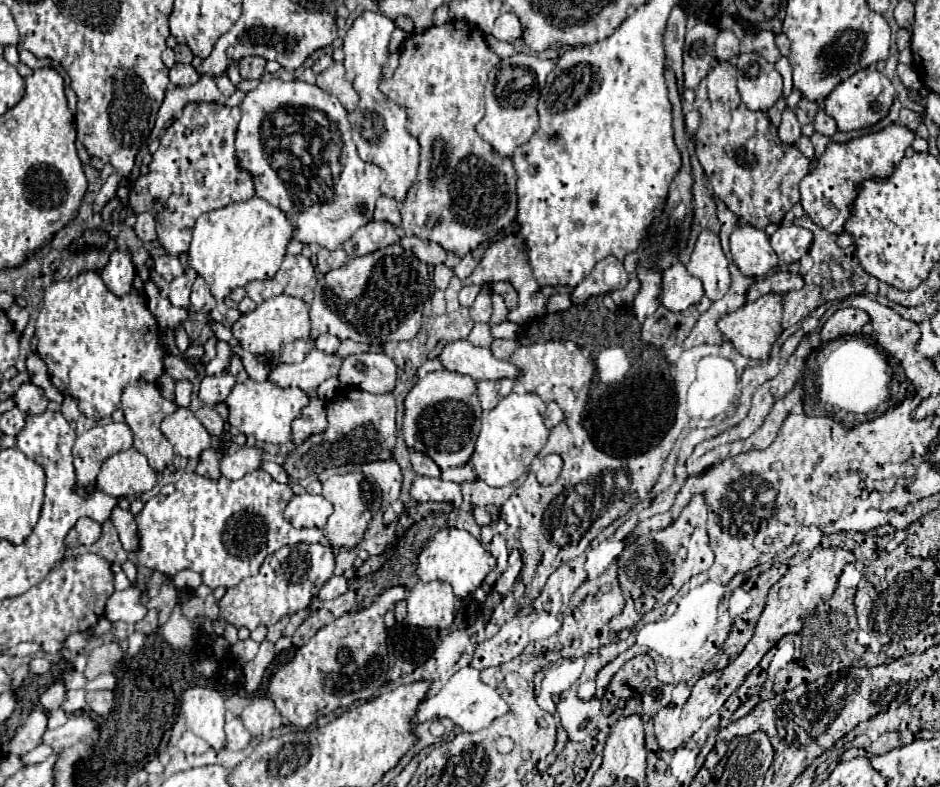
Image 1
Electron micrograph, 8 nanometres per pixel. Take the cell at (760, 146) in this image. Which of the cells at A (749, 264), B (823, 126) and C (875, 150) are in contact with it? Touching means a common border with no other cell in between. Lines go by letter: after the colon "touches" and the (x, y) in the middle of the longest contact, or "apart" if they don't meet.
A: touches (752, 225)
B: apart
C: touches (801, 180)

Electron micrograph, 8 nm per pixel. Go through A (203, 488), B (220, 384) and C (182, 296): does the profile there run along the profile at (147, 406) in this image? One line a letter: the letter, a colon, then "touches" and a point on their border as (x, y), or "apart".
A: apart
B: apart
C: apart

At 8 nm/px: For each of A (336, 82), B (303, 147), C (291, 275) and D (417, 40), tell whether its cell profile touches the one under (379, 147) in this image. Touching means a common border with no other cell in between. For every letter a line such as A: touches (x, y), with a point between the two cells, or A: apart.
A: touches (353, 87)
B: touches (361, 158)
C: apart
D: touches (407, 130)

